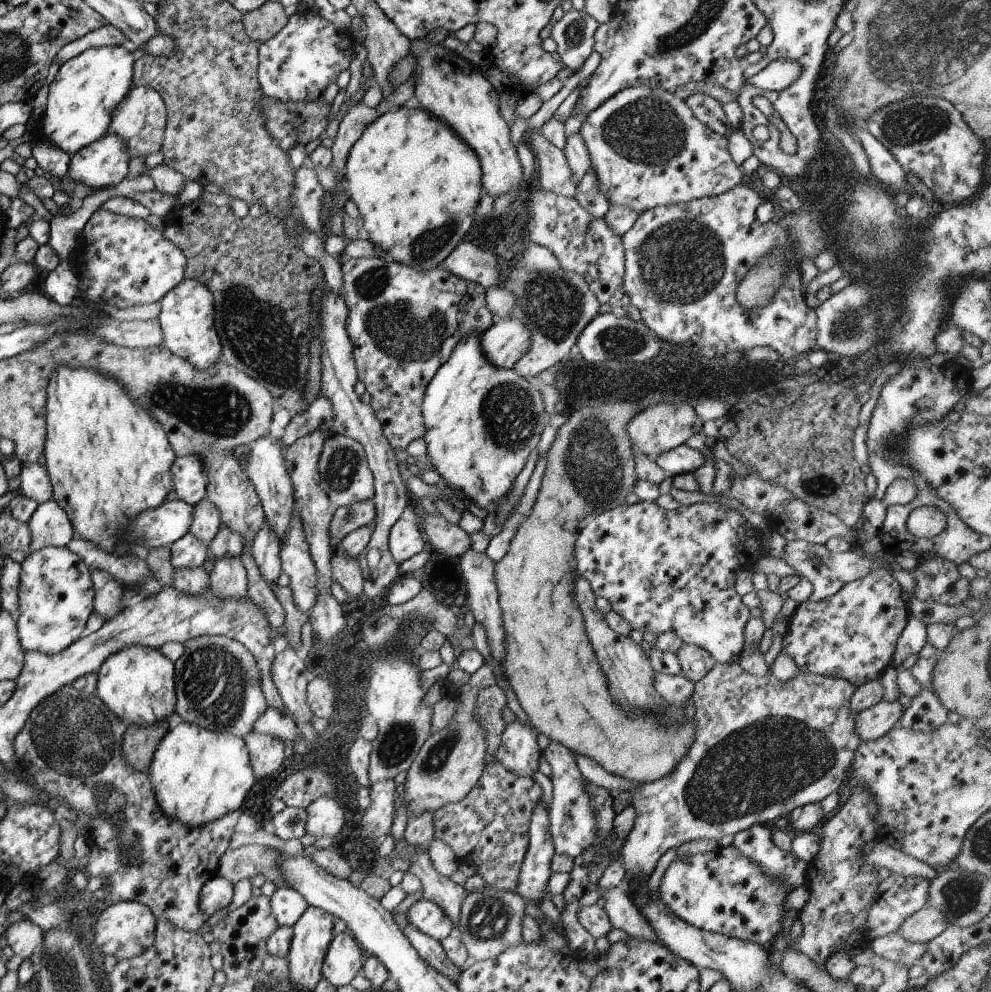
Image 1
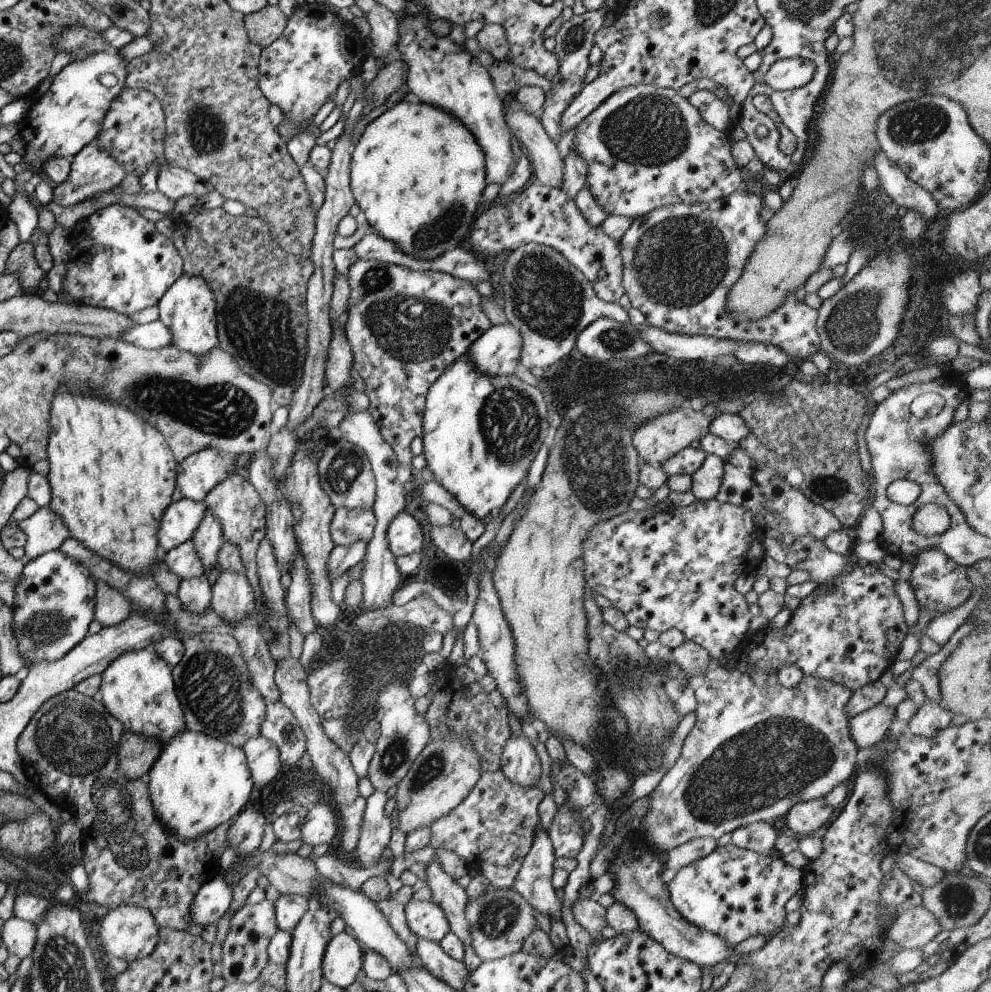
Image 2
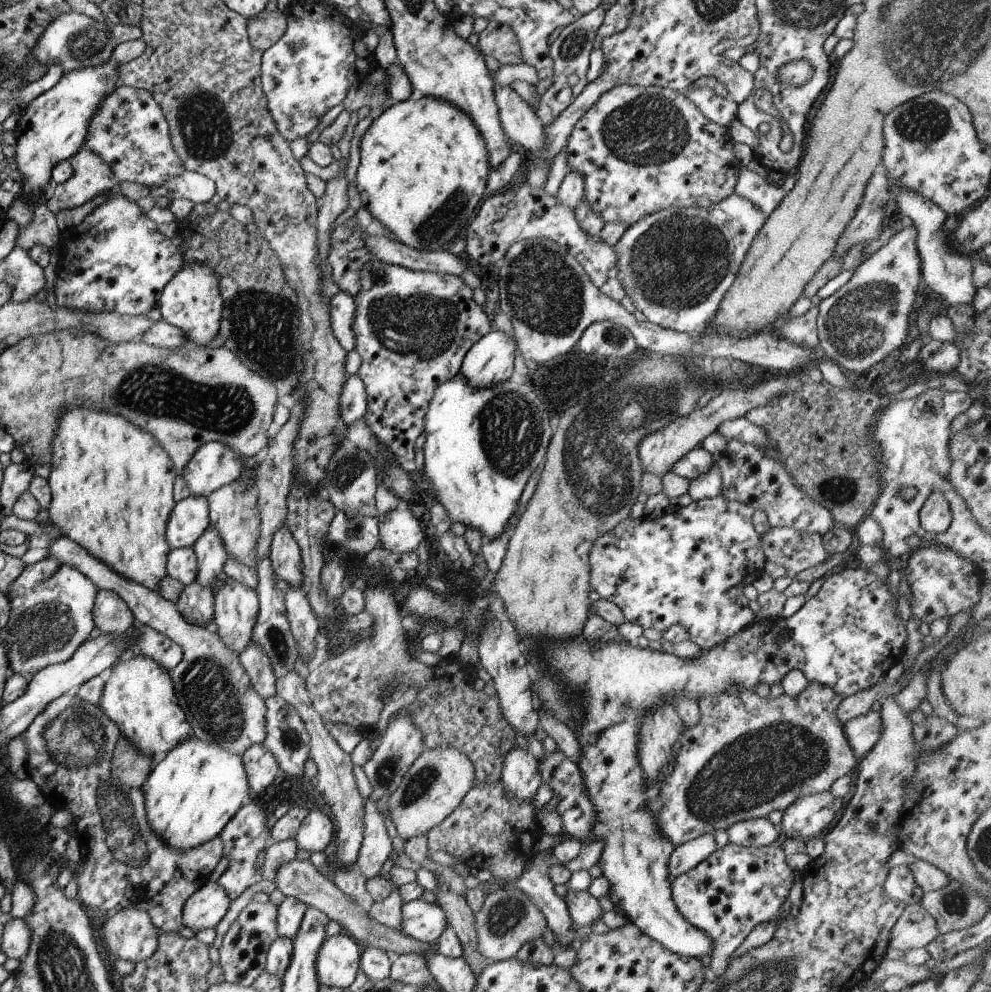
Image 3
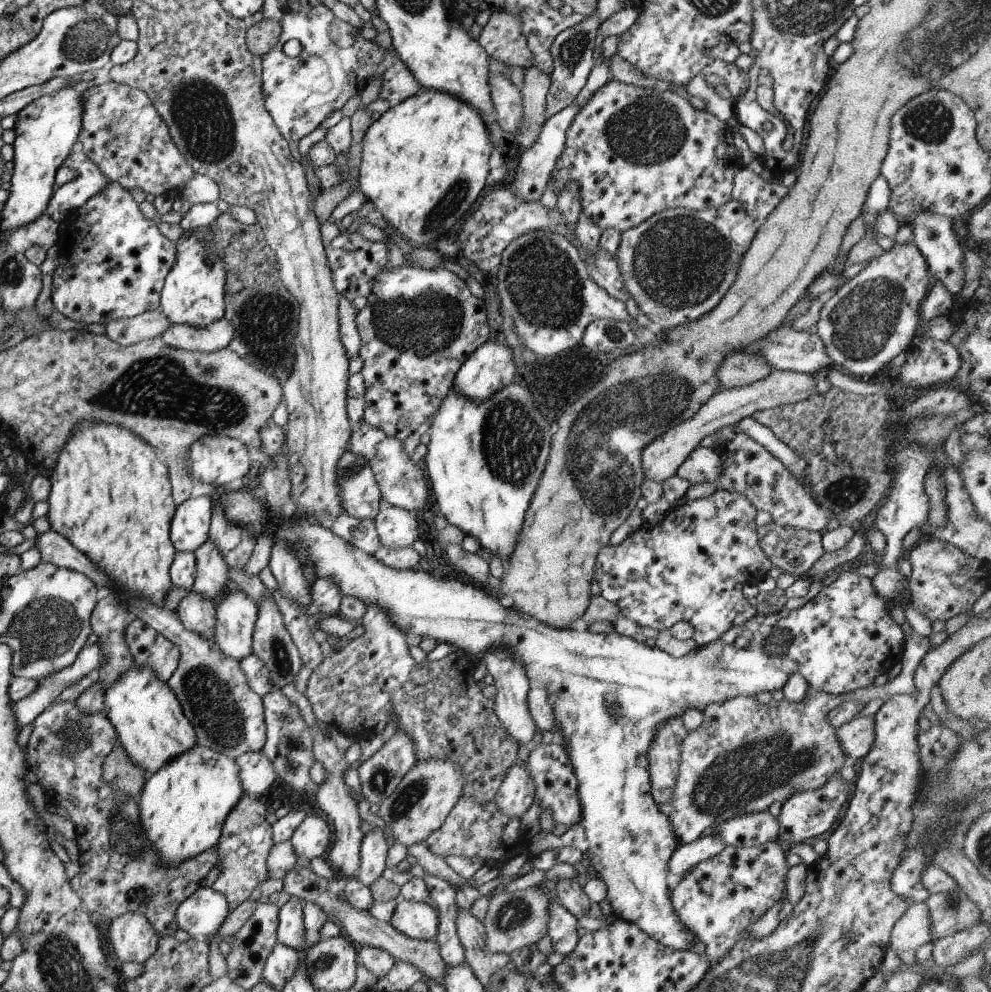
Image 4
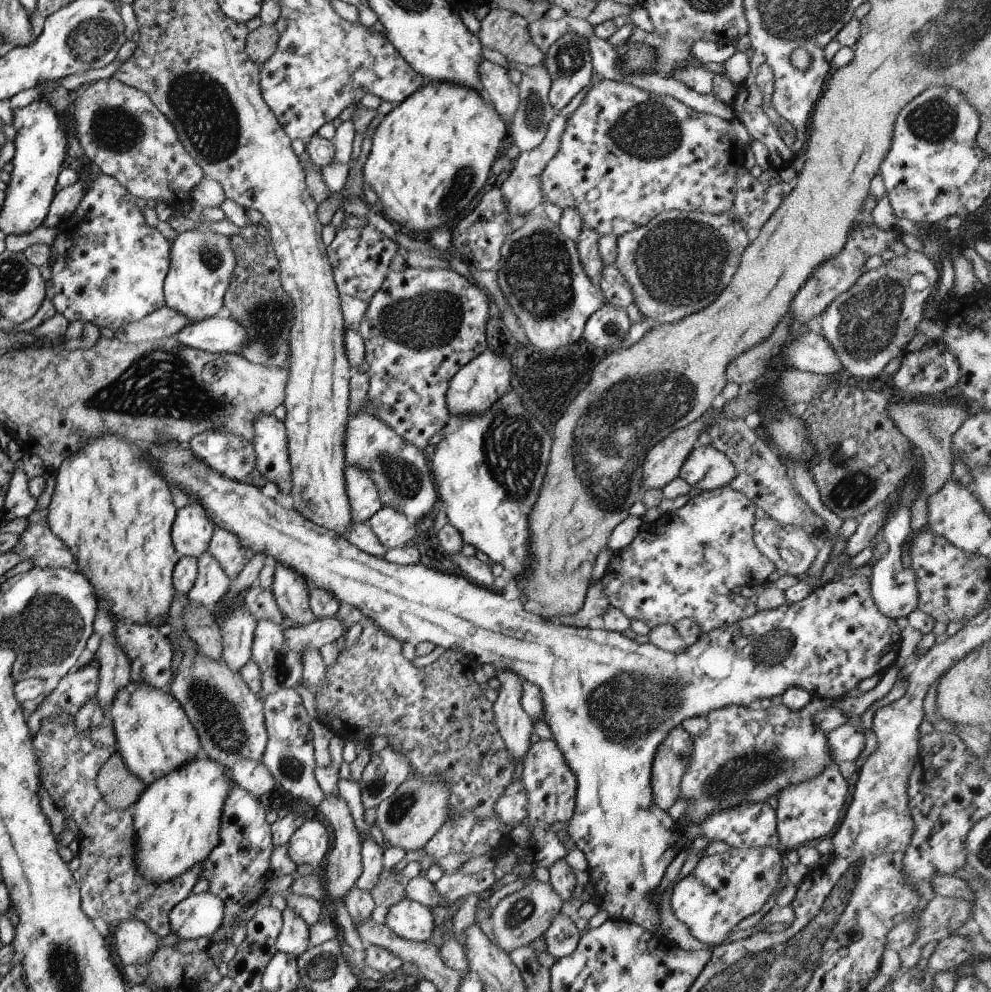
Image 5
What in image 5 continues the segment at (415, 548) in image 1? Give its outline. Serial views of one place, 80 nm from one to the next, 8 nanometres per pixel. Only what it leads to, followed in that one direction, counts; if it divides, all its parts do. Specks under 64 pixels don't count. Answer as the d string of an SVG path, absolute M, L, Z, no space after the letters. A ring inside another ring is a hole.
M382 506L368 518L367 524L377 540L387 549L403 547L407 540L414 538L414 525L403 513L391 507Z

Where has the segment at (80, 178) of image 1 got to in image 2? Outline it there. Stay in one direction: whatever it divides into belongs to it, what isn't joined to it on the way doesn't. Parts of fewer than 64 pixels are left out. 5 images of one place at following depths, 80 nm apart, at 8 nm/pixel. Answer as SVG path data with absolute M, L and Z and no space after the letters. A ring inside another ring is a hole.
M96 141L86 144L79 152L76 152L70 159L70 171L68 177L52 188L52 202L57 206L73 206L78 202L91 199L102 192L111 191L124 174L121 165L118 165L107 151L98 149Z

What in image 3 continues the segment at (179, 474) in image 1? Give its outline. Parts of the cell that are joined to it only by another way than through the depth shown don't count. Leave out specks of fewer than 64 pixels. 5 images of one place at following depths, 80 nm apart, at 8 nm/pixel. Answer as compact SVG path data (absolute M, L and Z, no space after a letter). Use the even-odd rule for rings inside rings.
M209 441L198 446L182 470L182 479L186 482L190 494L206 496L206 492L216 491L223 485L228 485L239 479L241 472L240 455L234 448L230 448L222 442Z

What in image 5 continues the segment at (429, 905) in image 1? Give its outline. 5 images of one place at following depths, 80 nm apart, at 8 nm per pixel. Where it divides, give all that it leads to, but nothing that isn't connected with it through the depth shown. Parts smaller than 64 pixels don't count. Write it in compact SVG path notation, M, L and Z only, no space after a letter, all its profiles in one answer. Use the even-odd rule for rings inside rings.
M407 898L387 909L383 924L399 938L418 943L427 942L435 927L430 909Z

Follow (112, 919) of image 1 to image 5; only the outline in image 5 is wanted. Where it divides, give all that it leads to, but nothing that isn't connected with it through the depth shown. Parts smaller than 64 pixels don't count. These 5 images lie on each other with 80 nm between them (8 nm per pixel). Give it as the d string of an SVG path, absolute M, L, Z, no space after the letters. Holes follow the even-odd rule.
M137 919L117 924L113 932L115 954L123 965L147 965L159 946L159 938Z

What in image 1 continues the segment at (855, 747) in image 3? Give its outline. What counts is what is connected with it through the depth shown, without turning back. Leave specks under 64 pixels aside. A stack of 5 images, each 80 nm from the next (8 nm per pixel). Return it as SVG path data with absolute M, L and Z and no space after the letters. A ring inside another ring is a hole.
M881 699L877 704L855 715L855 733L860 742L883 736L899 720L903 713L897 701Z

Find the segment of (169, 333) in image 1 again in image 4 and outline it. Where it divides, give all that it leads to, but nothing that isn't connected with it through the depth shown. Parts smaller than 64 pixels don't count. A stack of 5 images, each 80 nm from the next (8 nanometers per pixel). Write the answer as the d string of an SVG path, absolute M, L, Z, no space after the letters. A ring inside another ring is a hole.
M183 231L176 240L173 266L165 275L160 292L158 309L169 319L170 324L206 327L224 316L224 262L209 243L200 241L192 231Z

